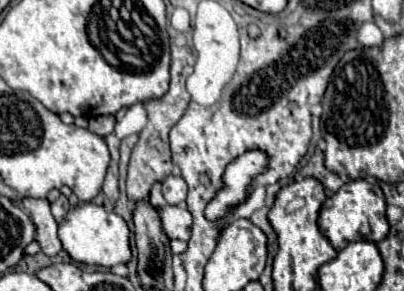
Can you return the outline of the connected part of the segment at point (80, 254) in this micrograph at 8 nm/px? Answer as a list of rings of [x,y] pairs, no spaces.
[[[82,203],[82,205],[76,205],[74,209],[70,209],[58,227],[58,237],[62,241],[62,249],[76,263],[112,269],[118,265],[128,265],[128,261],[132,259],[130,229],[128,229],[126,221],[120,215],[116,215],[114,211],[106,211],[102,205]]]

